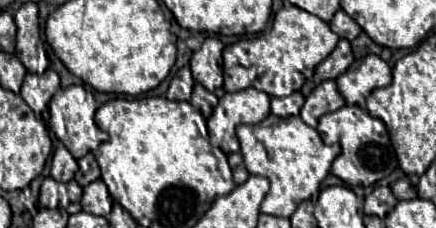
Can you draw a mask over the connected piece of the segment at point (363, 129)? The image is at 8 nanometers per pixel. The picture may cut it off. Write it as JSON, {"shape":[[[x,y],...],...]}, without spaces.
{"shape":[[[343,106],[343,108],[335,110],[335,112],[323,114],[323,118],[319,118],[317,132],[321,134],[321,138],[323,138],[325,144],[335,144],[335,142],[341,144],[341,153],[339,154],[339,158],[333,162],[331,172],[335,176],[339,176],[349,186],[361,184],[359,170],[363,170],[363,168],[375,174],[375,180],[373,182],[389,176],[397,168],[397,156],[395,156],[393,148],[389,148],[391,146],[391,140],[389,140],[389,134],[387,134],[387,128],[385,128],[383,120],[373,118],[367,110],[361,110],[359,106]]]}

